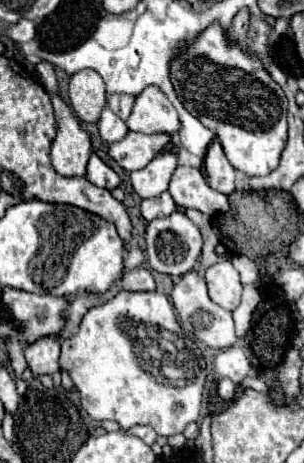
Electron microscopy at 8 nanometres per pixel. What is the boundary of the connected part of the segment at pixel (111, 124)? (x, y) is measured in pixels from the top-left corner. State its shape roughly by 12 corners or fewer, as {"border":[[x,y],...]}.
{"border":[[109,108],[97,126],[107,144],[123,140],[129,128]]}

